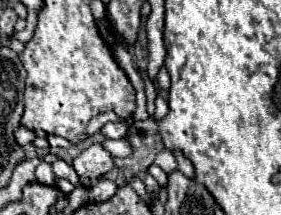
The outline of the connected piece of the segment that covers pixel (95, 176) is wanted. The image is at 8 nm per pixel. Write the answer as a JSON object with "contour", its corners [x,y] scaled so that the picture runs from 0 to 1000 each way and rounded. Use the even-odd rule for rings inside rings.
{"contour":[[[320,674],[249,767],[292,833],[313,833],[320,851],[335,851],[406,777],[406,740],[363,674]]]}

